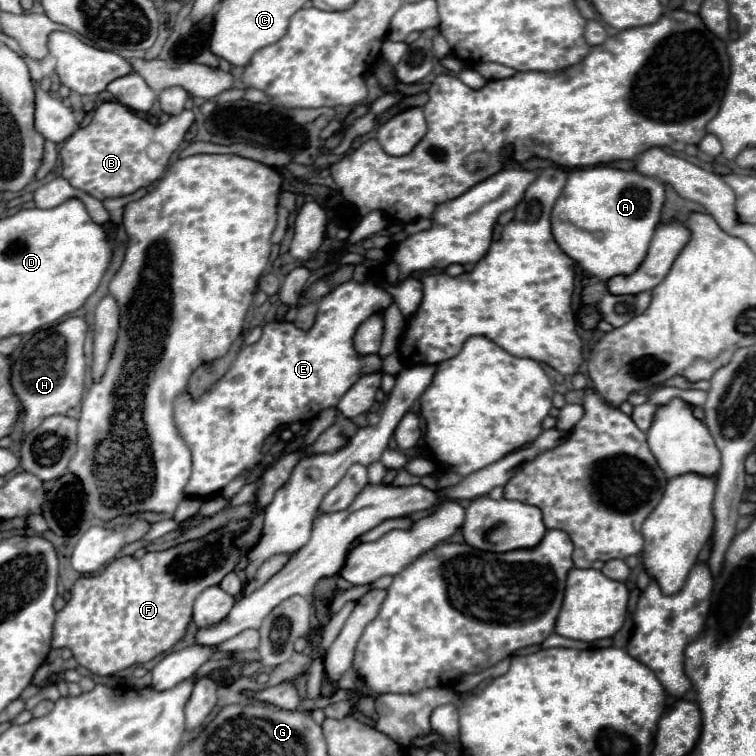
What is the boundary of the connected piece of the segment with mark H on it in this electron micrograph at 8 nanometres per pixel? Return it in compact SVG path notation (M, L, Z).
M70 317L50 329L42 329L24 343L18 359L12 365L12 389L22 405L22 439L28 431L34 431L46 417L66 415L68 409L74 409L82 401L84 393L84 375L86 375L86 357L84 357L84 339L88 325L80 317Z

